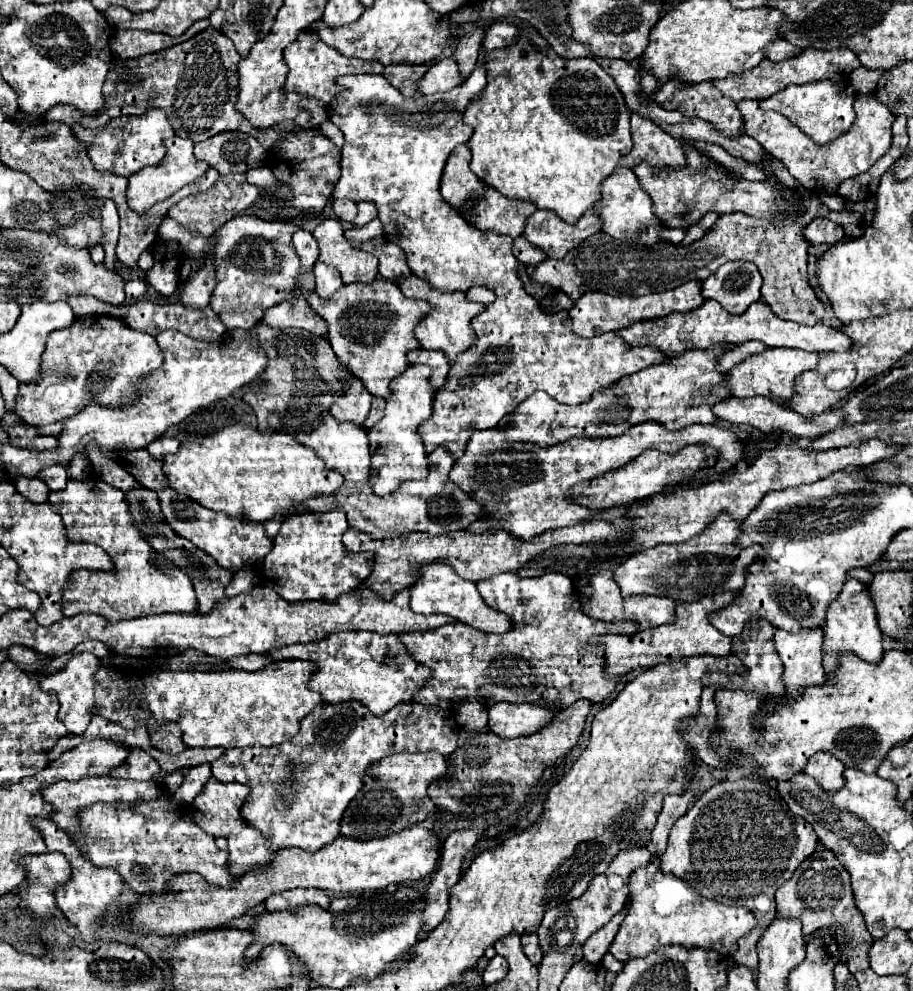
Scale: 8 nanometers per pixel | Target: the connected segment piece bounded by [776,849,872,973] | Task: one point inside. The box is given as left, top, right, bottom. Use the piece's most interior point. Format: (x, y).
(819, 894)

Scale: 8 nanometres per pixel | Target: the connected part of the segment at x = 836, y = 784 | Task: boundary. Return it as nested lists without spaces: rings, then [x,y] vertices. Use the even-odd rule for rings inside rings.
[[[820,751],[820,755],[812,755],[804,771],[810,777],[814,777],[824,787],[824,791],[836,791],[844,785],[844,779],[842,779],[844,763],[840,763],[838,759],[832,759],[832,755],[828,755],[826,751]]]

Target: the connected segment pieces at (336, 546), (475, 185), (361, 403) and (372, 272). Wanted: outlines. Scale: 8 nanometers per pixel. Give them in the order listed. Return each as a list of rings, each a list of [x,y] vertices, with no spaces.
[[[332,509],[326,513],[300,513],[288,517],[280,533],[274,537],[274,547],[266,555],[264,565],[270,567],[270,585],[288,603],[298,601],[334,601],[340,593],[350,593],[362,579],[368,577],[374,565],[372,553],[348,555],[342,535],[348,529],[346,513]]]
[[[466,145],[456,147],[444,165],[444,175],[440,179],[440,193],[448,205],[458,209],[458,213],[474,223],[468,217],[468,209],[482,197],[484,183],[470,171],[470,149]]]
[[[344,375],[344,381],[346,381],[344,395],[336,403],[332,403],[330,413],[338,421],[350,421],[350,423],[364,425],[368,411],[370,411],[372,395],[362,387],[362,383],[356,377]]]
[[[324,219],[314,229],[314,239],[320,247],[320,261],[334,265],[344,283],[370,283],[378,275],[378,259],[372,253],[352,249],[344,237],[342,223]]]

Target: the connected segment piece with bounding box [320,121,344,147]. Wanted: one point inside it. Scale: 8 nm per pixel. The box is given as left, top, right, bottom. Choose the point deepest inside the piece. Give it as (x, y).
(329, 129)

